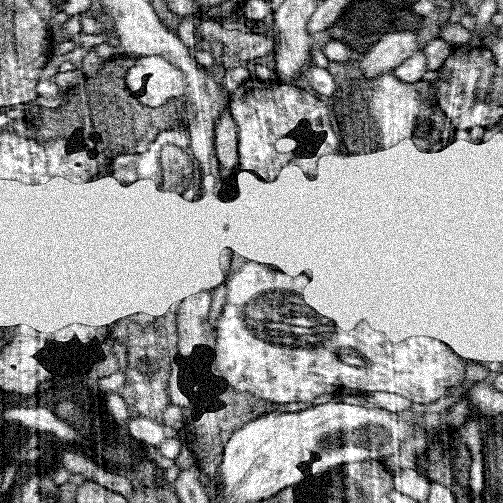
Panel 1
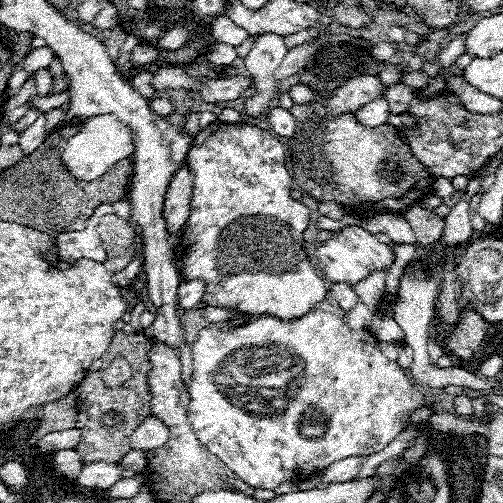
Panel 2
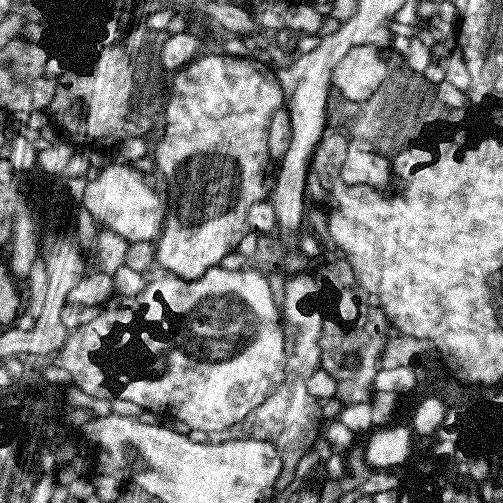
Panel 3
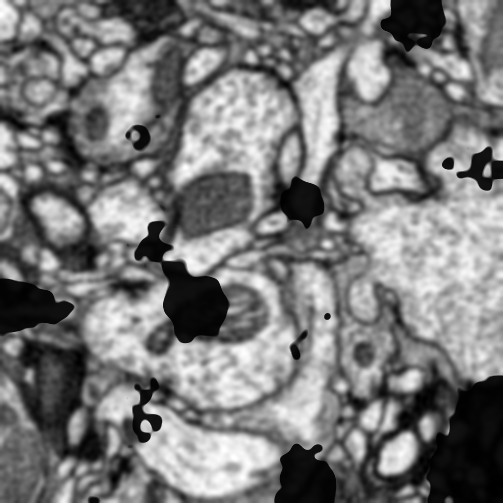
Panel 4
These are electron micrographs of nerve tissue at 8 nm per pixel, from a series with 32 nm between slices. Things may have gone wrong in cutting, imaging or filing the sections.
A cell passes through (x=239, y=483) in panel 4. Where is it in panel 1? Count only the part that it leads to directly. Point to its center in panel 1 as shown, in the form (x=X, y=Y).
(x=269, y=454)

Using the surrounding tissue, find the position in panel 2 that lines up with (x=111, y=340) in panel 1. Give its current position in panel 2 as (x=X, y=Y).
(x=75, y=394)

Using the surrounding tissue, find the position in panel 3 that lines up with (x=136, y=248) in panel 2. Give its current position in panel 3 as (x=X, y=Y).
(x=313, y=168)

